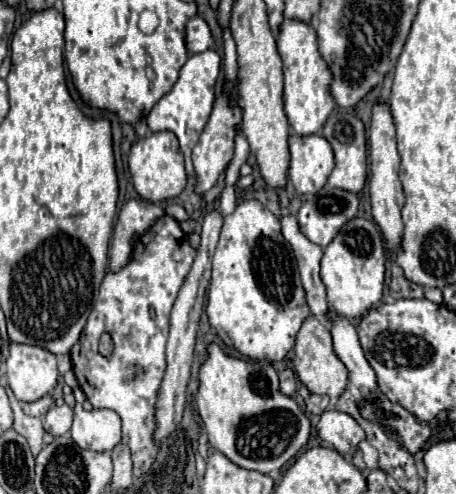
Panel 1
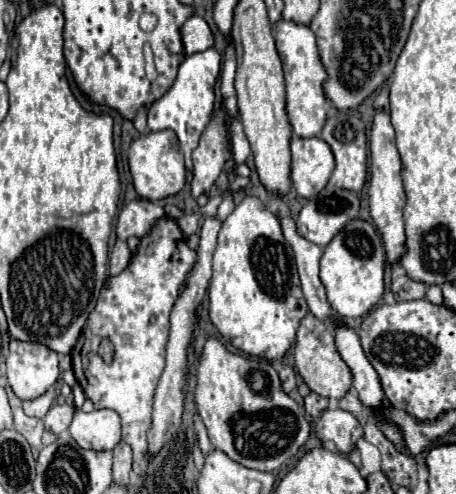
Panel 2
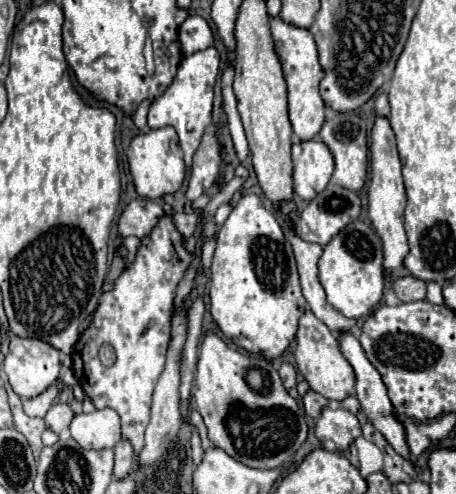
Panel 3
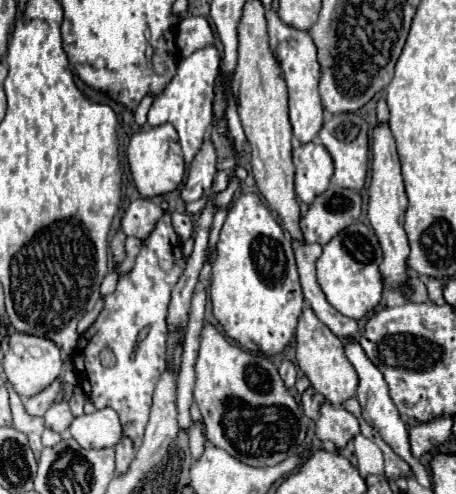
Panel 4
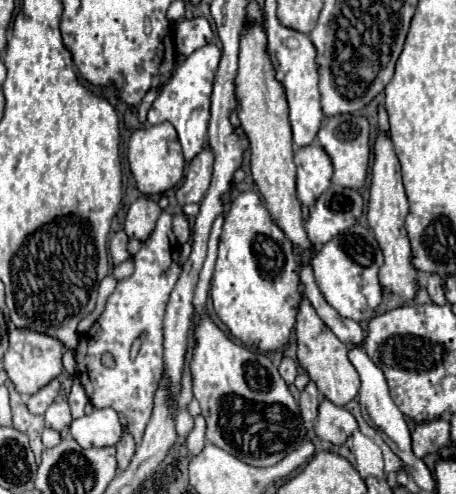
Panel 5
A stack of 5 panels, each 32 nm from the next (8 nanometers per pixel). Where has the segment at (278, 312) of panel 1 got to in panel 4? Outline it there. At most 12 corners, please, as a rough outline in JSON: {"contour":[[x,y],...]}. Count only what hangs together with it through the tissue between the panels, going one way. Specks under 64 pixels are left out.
{"contour":[[242,194],[216,244],[224,334],[276,356],[306,300],[292,242]]}

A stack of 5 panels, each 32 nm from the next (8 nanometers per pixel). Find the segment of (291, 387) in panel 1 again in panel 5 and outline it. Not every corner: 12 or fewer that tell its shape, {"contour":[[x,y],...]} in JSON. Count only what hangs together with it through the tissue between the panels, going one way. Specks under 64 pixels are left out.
{"contour":[[284,358],[280,364],[280,376],[288,386],[298,376],[296,362]]}

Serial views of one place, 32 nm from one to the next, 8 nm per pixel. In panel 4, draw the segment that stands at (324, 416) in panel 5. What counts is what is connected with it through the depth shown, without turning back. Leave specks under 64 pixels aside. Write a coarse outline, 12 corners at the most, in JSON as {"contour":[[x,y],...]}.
{"contour":[[332,404],[320,408],[316,436],[340,450],[360,426],[354,414]]}

